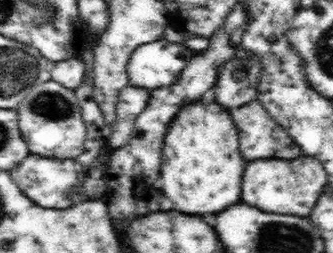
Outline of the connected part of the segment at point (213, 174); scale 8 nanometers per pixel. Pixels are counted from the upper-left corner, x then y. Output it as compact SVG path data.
M199 100L195 108L181 108L167 126L161 148L161 178L157 188L185 214L217 214L241 200L241 178L245 160L239 152L235 124L225 108Z

